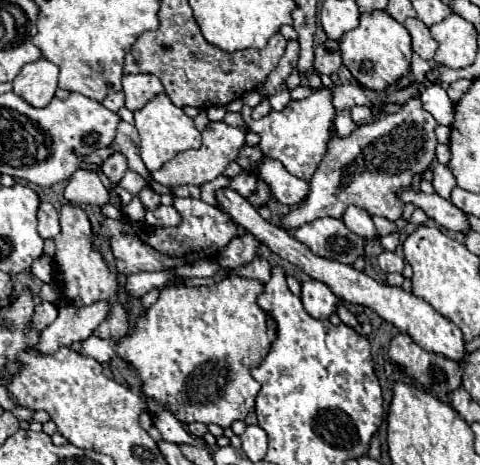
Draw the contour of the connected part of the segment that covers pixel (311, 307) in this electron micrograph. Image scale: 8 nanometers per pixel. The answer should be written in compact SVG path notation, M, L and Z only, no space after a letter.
M319 280L303 282L301 300L305 310L317 320L327 320L337 310L339 304L339 298L331 292L331 288Z

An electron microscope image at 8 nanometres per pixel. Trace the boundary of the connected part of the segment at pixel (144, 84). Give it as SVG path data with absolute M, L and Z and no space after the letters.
M125 74L123 76L123 92L125 92L125 108L135 112L143 108L153 96L163 92L163 84L153 74Z

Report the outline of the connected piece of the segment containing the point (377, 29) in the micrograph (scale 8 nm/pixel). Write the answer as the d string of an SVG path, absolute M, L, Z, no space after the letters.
M373 10L373 12L361 14L359 26L349 30L347 34L343 34L343 38L339 40L339 46L341 46L341 54L343 54L343 64L349 68L353 78L371 90L385 90L389 84L395 84L401 76L405 76L411 68L411 54L413 54L411 36L409 36L407 28L403 24L399 24L387 10Z

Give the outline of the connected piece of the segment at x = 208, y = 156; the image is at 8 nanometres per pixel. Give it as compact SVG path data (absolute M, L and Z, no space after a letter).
M209 122L207 128L201 132L203 146L197 150L185 150L177 154L173 160L163 164L159 170L151 172L151 178L163 186L177 186L177 184L195 184L201 186L205 182L215 180L223 170L229 166L229 162L237 160L239 150L245 146L247 128L233 128L225 126L225 122Z

